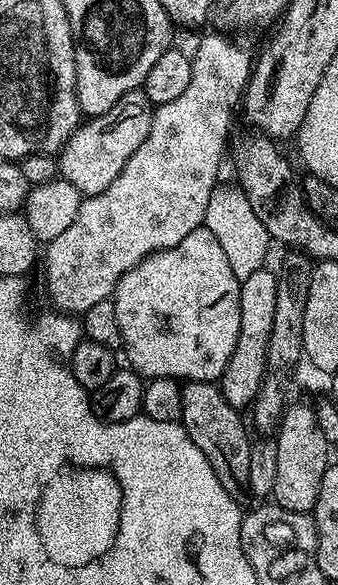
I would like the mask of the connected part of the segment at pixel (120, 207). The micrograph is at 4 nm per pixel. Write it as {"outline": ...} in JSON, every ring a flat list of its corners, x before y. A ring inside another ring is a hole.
{"outline":[[221,32,210,33,192,49,192,79,188,87,172,103,164,103,154,110,148,139,136,147,136,155,124,163,124,171,112,179,104,191,83,200,76,219,45,246,40,261,42,277,46,280,46,293,55,310,67,315,81,315,88,307,111,300,118,280,129,269,136,267,148,255,176,247,180,239,203,228,208,211,208,199,213,195,218,181,218,168,226,153,226,136,230,133,230,119,239,108,246,85,250,82,252,53,242,45,229,41]]}

